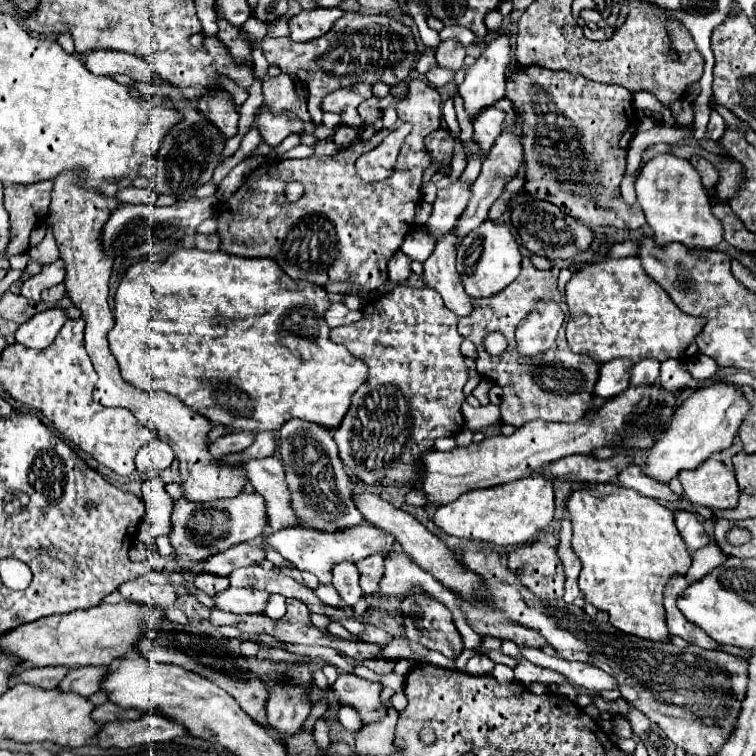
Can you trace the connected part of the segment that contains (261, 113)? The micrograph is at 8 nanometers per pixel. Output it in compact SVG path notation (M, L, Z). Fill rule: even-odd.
M257 109L255 127L259 129L263 141L271 147L277 147L287 135L303 133L303 123L293 113L273 115L267 109Z

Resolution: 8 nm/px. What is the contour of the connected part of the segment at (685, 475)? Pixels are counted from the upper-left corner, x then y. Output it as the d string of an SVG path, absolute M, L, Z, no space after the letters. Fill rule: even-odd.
M713 457L703 461L697 469L679 471L679 479L683 485L683 495L695 505L709 509L727 509L735 507L739 499L735 473Z

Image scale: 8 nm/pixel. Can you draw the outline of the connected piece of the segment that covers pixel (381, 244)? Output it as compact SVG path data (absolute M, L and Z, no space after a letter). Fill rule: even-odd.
M413 79L409 83L409 95L397 105L397 113L405 115L405 121L413 125L413 131L407 135L405 145L399 153L399 159L395 163L395 175L391 175L381 183L365 183L355 173L355 159L371 149L369 147L371 143L359 137L349 147L339 149L331 157L314 155L308 157L305 159L303 171L291 171L291 173L275 171L277 177L271 177L269 171L257 169L255 173L251 173L245 185L239 187L217 209L217 223L219 223L217 235L221 239L219 251L237 257L271 257L291 279L305 279L317 285L325 285L327 281L353 281L365 287L367 291L379 289L387 281L387 261L399 249L403 237L415 227L415 209L421 201L421 177L423 171L431 165L431 157L427 157L423 137L441 127L443 121L441 105L443 105L441 95L433 87L429 87L429 83L421 79ZM291 181L299 181L305 187L303 197L295 203L299 215L297 221L285 215L285 203L287 203L285 187Z

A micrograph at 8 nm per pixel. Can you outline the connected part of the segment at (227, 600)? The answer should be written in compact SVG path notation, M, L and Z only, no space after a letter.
M227 587L213 597L213 609L227 613L263 613L267 597L267 591Z

